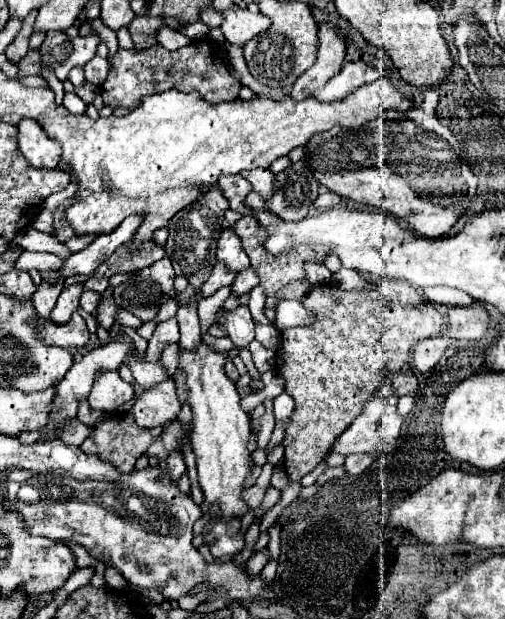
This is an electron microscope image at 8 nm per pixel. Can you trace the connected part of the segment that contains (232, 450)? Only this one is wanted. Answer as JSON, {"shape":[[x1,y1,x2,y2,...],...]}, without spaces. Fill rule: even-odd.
{"shape":[[205,341,199,343,195,353,187,349,179,349,179,369,185,373,187,385,187,403,193,411,193,431,191,431,191,447,197,457,199,485,205,493,207,503,219,503,223,511,223,519,205,535,205,545,211,549,213,557,235,555,243,549,245,539,241,533,229,537,227,521,239,517,249,511,249,507,241,501,241,491,245,487,245,477,251,473,249,467,249,415,241,409,241,397,237,393,235,383,225,375,227,355,215,351]]}

